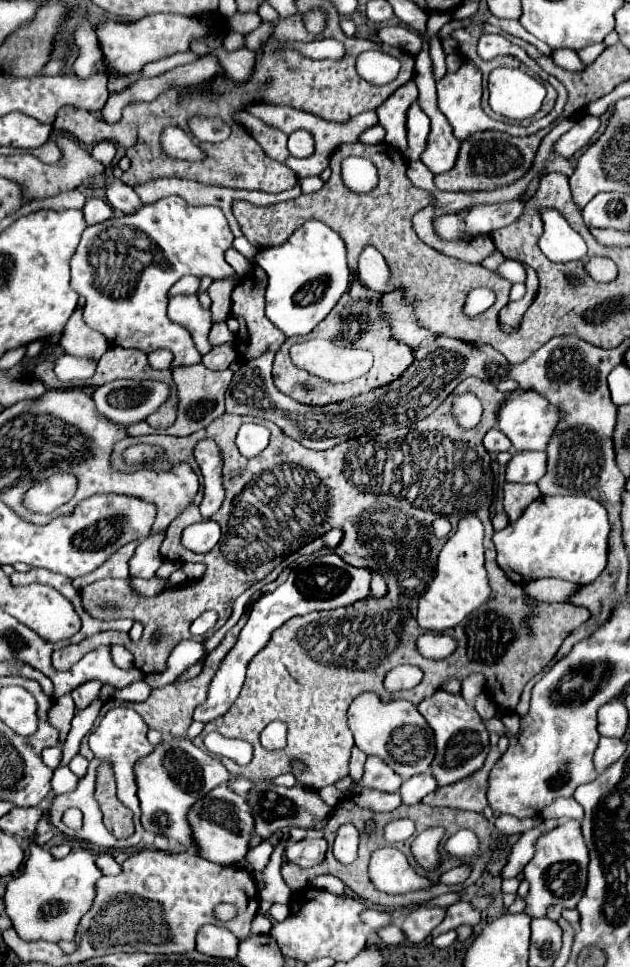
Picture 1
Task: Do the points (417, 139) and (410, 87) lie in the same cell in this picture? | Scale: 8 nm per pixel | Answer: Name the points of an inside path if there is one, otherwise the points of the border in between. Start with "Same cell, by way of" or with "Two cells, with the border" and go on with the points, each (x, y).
Two cells, with the border (403, 152), (405, 152), (405, 150), (407, 149), (407, 112), (410, 108), (410, 105), (412, 105), (414, 101), (418, 100)

